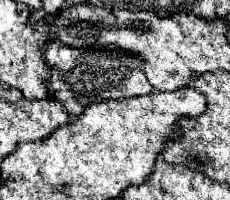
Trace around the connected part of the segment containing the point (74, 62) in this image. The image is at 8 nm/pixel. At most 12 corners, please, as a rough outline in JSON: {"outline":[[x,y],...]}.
{"outline":[[43,46],[49,96],[77,118],[85,106],[153,92],[121,52],[87,56]]}

